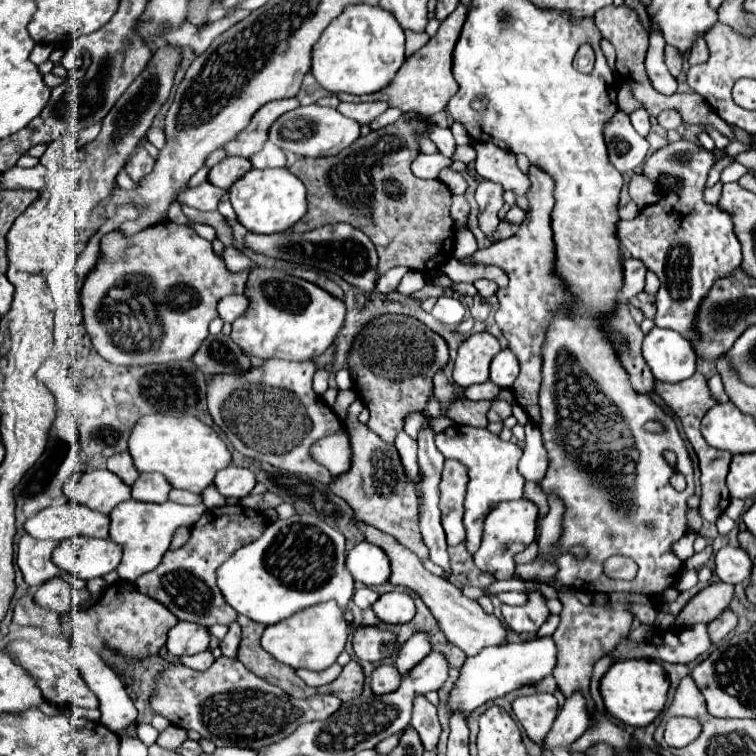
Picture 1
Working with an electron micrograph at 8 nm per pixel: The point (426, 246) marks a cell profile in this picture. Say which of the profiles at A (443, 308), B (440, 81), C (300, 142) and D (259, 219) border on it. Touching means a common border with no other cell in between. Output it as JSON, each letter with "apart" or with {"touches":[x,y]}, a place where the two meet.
{"A":"apart","B":{"touches":[416,113]},"C":{"touches":[331,155]},"D":{"touches":[306,196]}}

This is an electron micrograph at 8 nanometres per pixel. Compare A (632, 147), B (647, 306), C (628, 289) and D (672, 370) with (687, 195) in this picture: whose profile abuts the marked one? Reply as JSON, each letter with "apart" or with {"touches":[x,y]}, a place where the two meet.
{"A":{"touches":[643,162]},"B":{"touches":[655,306]},"C":{"touches":[639,260]},"D":{"touches":[676,331]}}

